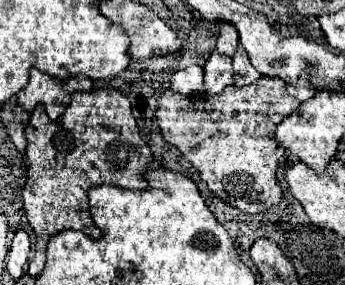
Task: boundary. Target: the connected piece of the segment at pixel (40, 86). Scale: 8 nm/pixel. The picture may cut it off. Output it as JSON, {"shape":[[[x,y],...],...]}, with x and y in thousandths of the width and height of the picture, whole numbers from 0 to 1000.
{"shape":[[[93,242],[81,298],[46,340],[52,368],[70,375],[81,396],[93,396],[104,368],[122,368],[139,411],[162,425],[197,375],[209,319],[261,319],[261,312],[267,284],[255,284],[249,270],[214,270],[197,291],[168,291],[157,270],[139,270],[122,249]]]}

